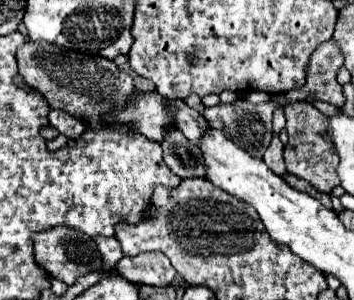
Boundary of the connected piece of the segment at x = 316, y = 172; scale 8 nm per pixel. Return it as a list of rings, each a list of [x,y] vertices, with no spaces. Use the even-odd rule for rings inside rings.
[[[296,101],[284,107],[286,115],[286,131],[288,131],[288,145],[284,149],[284,161],[286,161],[286,171],[306,179],[310,185],[314,185],[322,193],[330,193],[332,187],[336,187],[338,175],[336,175],[336,165],[338,157],[330,153],[328,141],[322,137],[322,129],[326,127],[326,117],[310,103],[306,101]]]

